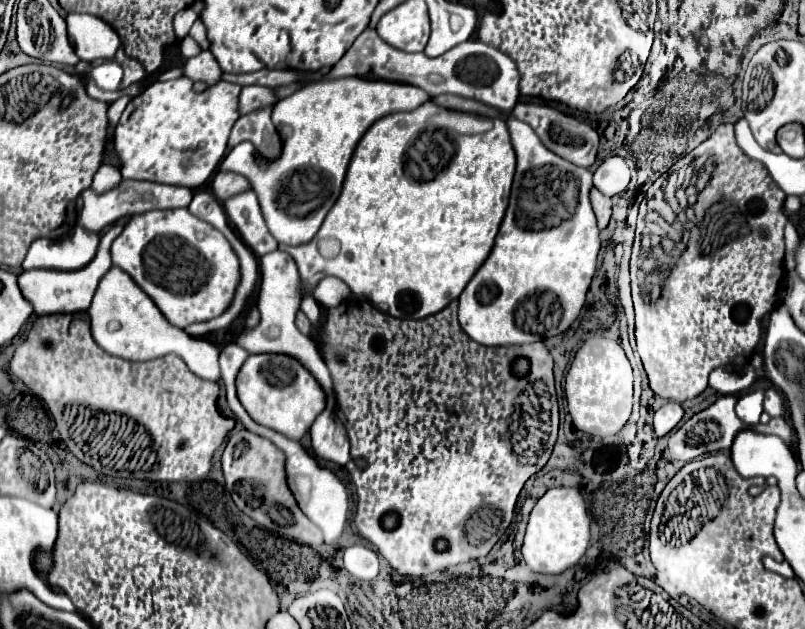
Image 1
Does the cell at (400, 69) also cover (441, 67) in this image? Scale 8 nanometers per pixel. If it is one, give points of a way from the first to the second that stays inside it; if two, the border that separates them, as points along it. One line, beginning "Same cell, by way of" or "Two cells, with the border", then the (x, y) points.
Same cell, by way of (420, 71)

